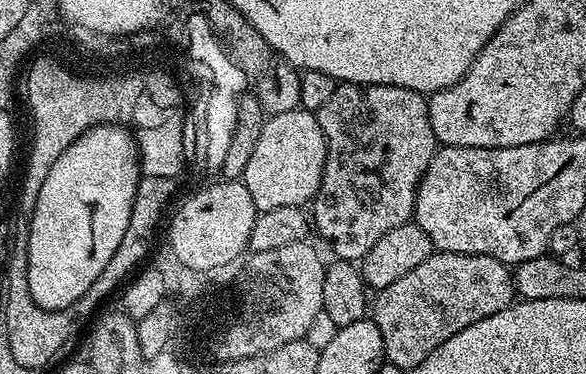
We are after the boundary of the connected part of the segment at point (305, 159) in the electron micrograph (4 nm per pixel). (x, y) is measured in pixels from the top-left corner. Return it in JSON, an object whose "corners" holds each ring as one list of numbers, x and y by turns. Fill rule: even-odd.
{"corners":[[297,108,265,117,262,136,258,136,258,145,250,155,250,164,246,164,242,175,246,192,250,192,250,200,254,200,257,211,291,206,307,207,320,187,327,151,324,133,313,111]]}

